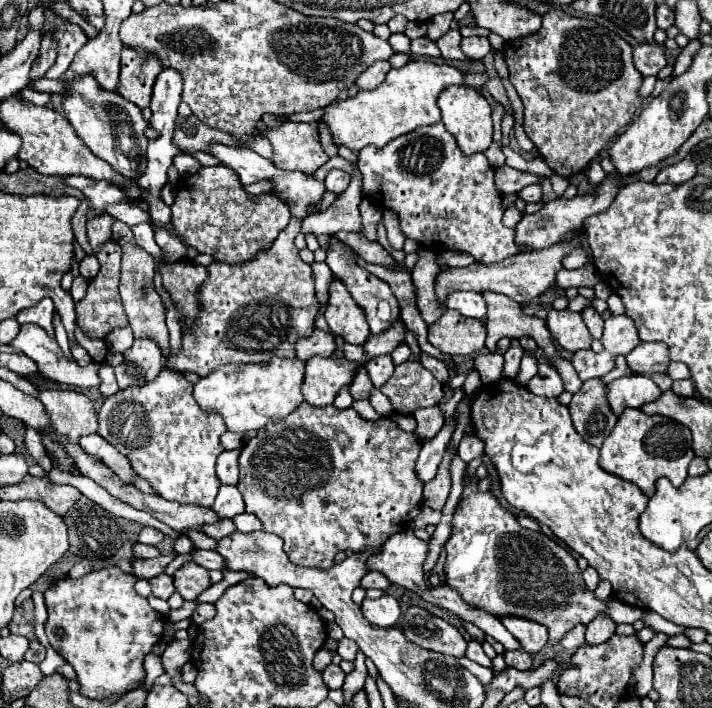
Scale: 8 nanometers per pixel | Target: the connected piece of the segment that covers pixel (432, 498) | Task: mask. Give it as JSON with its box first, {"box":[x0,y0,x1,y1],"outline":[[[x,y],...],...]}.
{"box":[425,450,451,510],"outline":[[[447,450],[437,476],[425,486],[425,504],[433,510],[441,510],[449,496],[449,488],[451,488],[451,478],[449,478],[449,450]]]}

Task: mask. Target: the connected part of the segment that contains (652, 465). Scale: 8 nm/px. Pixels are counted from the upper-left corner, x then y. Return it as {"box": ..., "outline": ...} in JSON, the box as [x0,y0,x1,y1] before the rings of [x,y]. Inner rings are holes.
{"box":[599,408,695,498],"outline":[[[627,408],[619,416],[615,430],[605,438],[599,464],[609,474],[637,484],[645,492],[645,496],[651,498],[655,492],[655,482],[661,476],[669,478],[673,486],[681,486],[687,478],[687,468],[693,458],[695,454],[691,434],[685,426],[665,416],[647,416],[639,408]],[[629,448],[635,454],[629,454]]]}

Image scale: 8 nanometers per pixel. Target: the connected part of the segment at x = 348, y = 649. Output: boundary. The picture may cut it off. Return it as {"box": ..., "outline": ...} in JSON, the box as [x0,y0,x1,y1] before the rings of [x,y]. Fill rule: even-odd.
{"box":[337,638,357,660],"outline":[[[343,638],[343,640],[339,640],[339,648],[337,648],[337,652],[339,652],[339,656],[341,656],[343,660],[355,660],[357,644],[355,644],[353,640],[349,640],[349,638]]]}

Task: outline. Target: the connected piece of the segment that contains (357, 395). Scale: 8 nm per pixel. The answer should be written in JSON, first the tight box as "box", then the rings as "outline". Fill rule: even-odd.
{"box":[349,366,375,400],"outline":[[[359,366],[359,368],[355,370],[355,378],[353,378],[353,382],[351,382],[351,388],[349,388],[351,396],[353,396],[355,400],[369,398],[373,388],[375,388],[375,386],[373,386],[373,382],[371,382],[371,378],[369,378],[369,374],[367,374],[365,366]]]}

